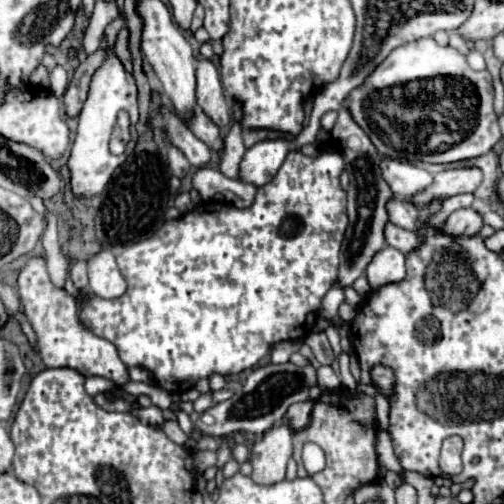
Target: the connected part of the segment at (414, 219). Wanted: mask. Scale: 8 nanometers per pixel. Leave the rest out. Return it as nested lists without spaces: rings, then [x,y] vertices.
[[[393,199],[387,203],[387,211],[391,217],[391,223],[401,227],[401,229],[409,229],[415,231],[419,225],[419,209],[415,205],[411,205],[409,201],[401,201],[401,199]]]

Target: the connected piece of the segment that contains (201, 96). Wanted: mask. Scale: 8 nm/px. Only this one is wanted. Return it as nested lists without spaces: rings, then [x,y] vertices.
[[[209,59],[197,63],[197,103],[215,125],[227,127],[231,123],[231,109],[225,101],[219,73]]]

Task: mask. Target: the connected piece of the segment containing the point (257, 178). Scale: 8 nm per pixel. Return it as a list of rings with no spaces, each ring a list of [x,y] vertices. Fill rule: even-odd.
[[[285,139],[255,143],[251,149],[247,149],[241,161],[239,179],[245,183],[253,183],[257,187],[267,185],[277,175],[287,153],[289,143]]]

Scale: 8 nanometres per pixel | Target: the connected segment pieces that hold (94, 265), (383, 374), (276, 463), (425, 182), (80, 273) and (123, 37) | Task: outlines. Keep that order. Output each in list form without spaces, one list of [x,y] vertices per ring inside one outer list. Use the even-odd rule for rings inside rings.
[[[101,251],[89,259],[89,289],[101,299],[117,299],[125,293],[125,289],[127,289],[125,277],[117,269],[117,263],[115,263],[115,257],[111,251]]]
[[[375,367],[373,379],[375,379],[373,385],[377,387],[377,391],[381,391],[385,397],[389,397],[393,391],[393,371],[387,367]]]
[[[285,425],[273,427],[251,449],[251,479],[259,485],[275,485],[285,479],[287,461],[291,457],[291,429]]]
[[[385,157],[381,161],[381,171],[383,171],[383,177],[389,183],[393,195],[401,197],[401,199],[409,199],[433,183],[431,173],[427,173],[425,169],[419,169],[411,163],[397,161],[397,159]]]
[[[79,259],[71,267],[71,279],[73,279],[73,285],[79,289],[87,285],[87,259]]]
[[[125,27],[119,37],[117,37],[117,45],[115,45],[115,53],[117,57],[125,63],[125,65],[131,65],[131,53],[129,53],[129,29]]]

